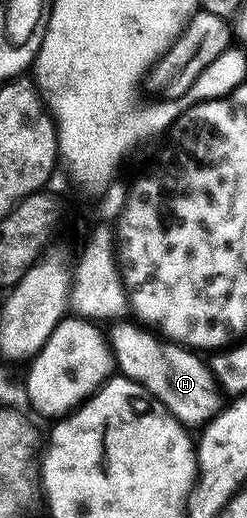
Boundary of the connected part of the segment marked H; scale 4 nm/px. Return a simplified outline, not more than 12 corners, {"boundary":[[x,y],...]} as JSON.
{"boundary":[[126,320],[108,329],[117,372],[180,424],[224,405],[197,352]]}

